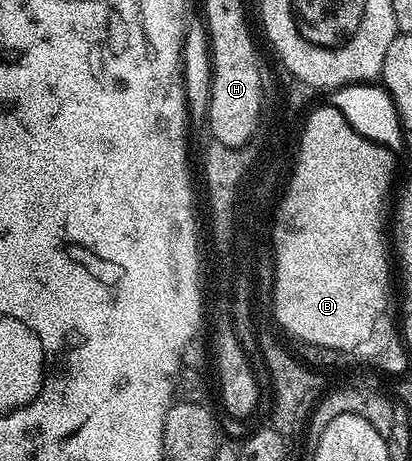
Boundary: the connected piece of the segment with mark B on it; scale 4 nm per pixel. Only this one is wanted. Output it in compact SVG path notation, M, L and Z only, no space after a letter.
M325 105L325 107L313 106L307 112L308 120L304 123L304 132L298 138L298 146L302 148L303 154L300 159L299 171L296 172L295 182L292 183L291 194L284 203L284 215L280 215L280 319L302 335L305 339L312 339L320 343L332 344L337 347L352 347L360 343L360 340L367 339L369 331L376 323L376 316L383 311L389 310L388 303L388 259L390 263L390 251L384 248L384 202L388 199L388 186L392 183L392 174L396 171L396 159L389 148L381 143L370 141L362 137L342 117L337 107Z

